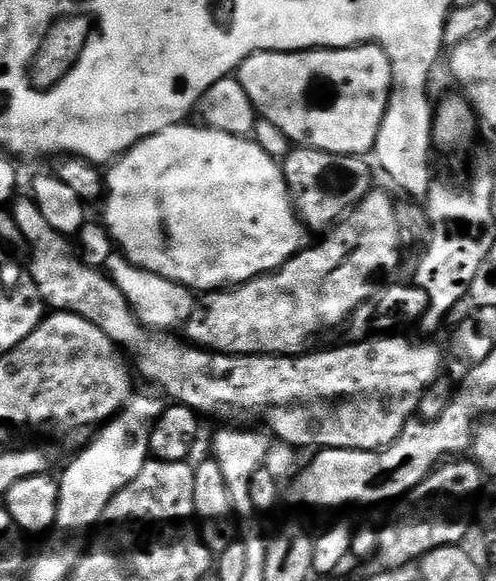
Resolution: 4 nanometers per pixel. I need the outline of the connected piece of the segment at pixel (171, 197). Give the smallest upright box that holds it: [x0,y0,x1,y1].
[102,124,309,292]

